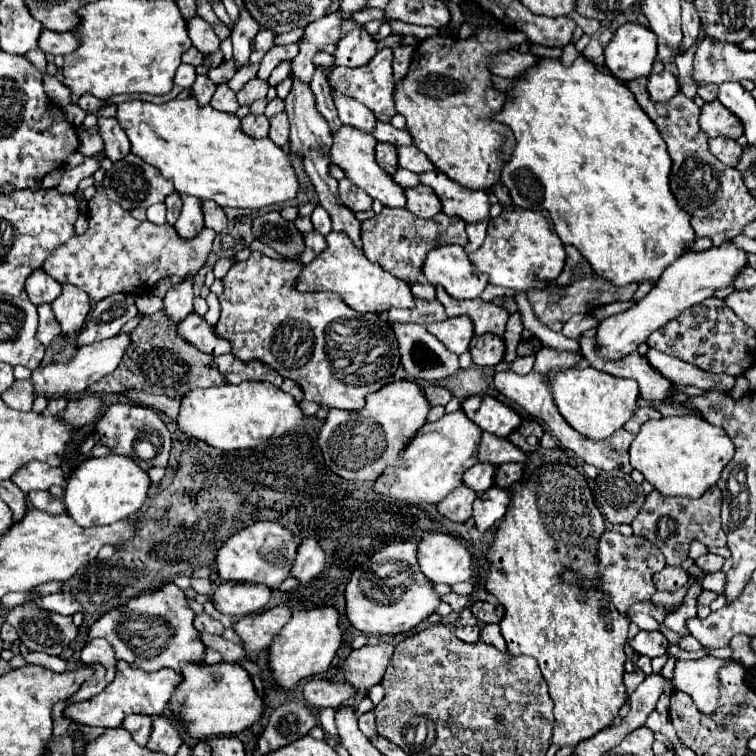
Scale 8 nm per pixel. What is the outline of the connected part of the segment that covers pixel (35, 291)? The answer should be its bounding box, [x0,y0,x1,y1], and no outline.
[26,268,62,306]

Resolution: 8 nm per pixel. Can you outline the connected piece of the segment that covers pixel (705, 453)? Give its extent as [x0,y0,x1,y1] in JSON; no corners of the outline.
[630,416,734,498]

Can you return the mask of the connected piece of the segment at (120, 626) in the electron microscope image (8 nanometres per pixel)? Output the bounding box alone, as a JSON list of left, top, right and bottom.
[90,582,206,672]

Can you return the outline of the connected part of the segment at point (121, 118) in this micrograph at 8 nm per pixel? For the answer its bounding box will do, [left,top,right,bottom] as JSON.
[116,98,300,210]

